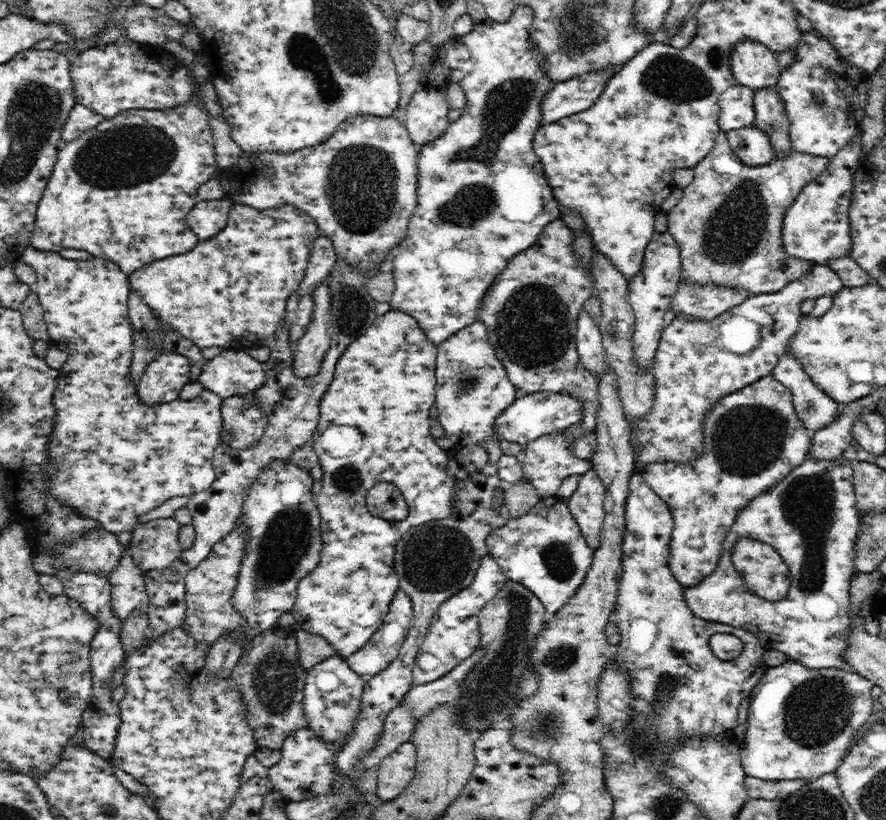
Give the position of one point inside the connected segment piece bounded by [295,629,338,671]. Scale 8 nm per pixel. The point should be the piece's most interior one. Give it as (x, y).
(313, 649)

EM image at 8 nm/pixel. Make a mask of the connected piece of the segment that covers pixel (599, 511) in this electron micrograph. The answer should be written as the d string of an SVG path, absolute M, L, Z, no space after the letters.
M594 468L582 474L577 489L566 500L567 506L586 537L592 550L602 542L602 520L604 520L603 482Z

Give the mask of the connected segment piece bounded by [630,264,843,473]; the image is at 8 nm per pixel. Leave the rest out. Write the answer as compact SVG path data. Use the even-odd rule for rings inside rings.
M814 264L806 275L786 284L780 292L751 295L743 304L730 308L710 323L700 319L694 321L692 317L676 317L669 326L664 327L651 373L656 387L654 406L647 416L630 423L630 444L635 461L638 461L634 472L644 473L647 464L658 461L683 463L696 460L703 451L703 425L710 408L714 408L713 404L723 396L772 374L778 358L787 352L798 330L801 319L798 310L802 302L808 298L834 296L842 288L842 280L830 265Z

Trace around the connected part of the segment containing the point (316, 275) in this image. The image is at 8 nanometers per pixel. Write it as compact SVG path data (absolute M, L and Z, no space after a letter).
M319 233L312 244L309 263L305 268L305 276L299 286L300 292L296 294L300 299L304 294L309 294L330 275L332 267L337 263L336 253L330 237Z

